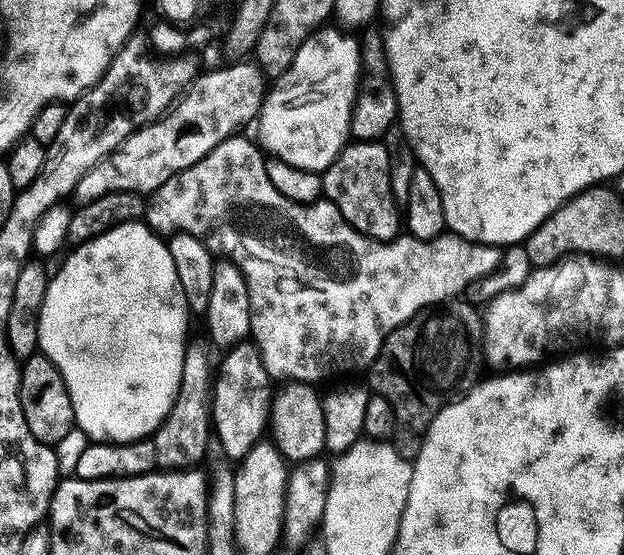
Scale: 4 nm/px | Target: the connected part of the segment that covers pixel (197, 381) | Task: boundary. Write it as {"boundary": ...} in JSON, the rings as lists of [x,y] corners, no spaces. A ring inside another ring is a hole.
{"boundary":[[[189,345],[182,360],[182,380],[178,396],[156,433],[151,435],[157,467],[169,470],[196,468],[205,461],[206,444],[213,435],[210,419],[210,391],[214,381],[214,366],[208,363],[208,354],[200,346]]]}

